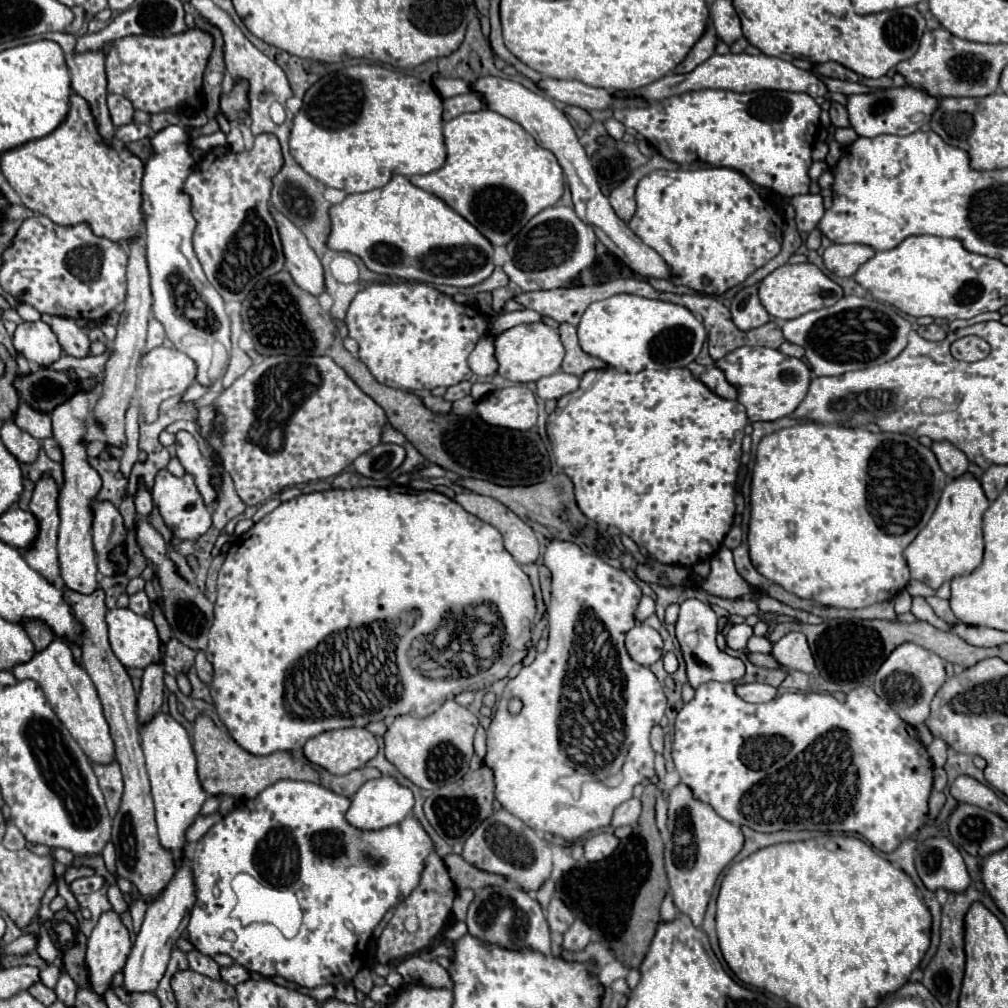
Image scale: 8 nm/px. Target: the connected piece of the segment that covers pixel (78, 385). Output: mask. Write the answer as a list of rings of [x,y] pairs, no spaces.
[[[37,368],[25,376],[17,374],[13,380],[19,398],[43,414],[51,414],[53,408],[65,404],[65,400],[77,392],[95,390],[97,384],[99,380],[93,376],[73,380],[67,372],[57,372],[53,368]]]

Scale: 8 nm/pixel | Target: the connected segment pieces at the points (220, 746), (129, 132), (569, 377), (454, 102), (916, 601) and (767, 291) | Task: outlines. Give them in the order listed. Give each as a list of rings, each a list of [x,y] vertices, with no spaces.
[[[199,716],[193,724],[193,750],[197,756],[197,764],[199,764],[199,780],[205,788],[207,794],[213,796],[221,796],[221,794],[229,794],[233,798],[253,798],[257,796],[257,792],[263,792],[269,784],[275,784],[277,780],[289,778],[289,780],[307,780],[307,782],[315,782],[321,784],[337,794],[343,794],[347,798],[351,798],[361,784],[365,784],[367,780],[379,778],[381,772],[377,768],[357,768],[349,774],[337,776],[327,772],[321,766],[311,764],[301,752],[275,752],[269,756],[253,756],[247,750],[243,750],[225,728],[215,726],[215,722],[209,716]]]
[[[131,122],[131,124],[125,124],[125,126],[121,126],[121,128],[117,130],[115,138],[117,138],[117,142],[121,142],[121,144],[127,144],[127,142],[143,140],[143,138],[147,138],[149,134],[151,134],[151,128],[149,128],[149,124],[135,124],[135,122]]]
[[[557,372],[537,382],[537,396],[541,400],[559,400],[561,396],[567,396],[569,392],[575,392],[577,384],[579,384],[577,376],[567,372]]]
[[[467,92],[467,94],[447,98],[443,102],[443,106],[445,106],[445,120],[451,120],[451,118],[465,114],[465,112],[479,112],[483,108],[483,102],[475,94]]]
[[[913,598],[913,608],[911,608],[911,612],[913,612],[919,620],[925,620],[925,622],[933,624],[933,626],[939,628],[939,630],[951,630],[951,624],[943,622],[941,618],[937,618],[925,598]]]
[[[783,264],[769,276],[765,276],[759,284],[759,298],[765,310],[773,318],[781,320],[793,320],[797,316],[803,316],[805,312],[833,306],[837,300],[841,300],[843,288],[835,284],[829,276],[825,276],[815,264]]]

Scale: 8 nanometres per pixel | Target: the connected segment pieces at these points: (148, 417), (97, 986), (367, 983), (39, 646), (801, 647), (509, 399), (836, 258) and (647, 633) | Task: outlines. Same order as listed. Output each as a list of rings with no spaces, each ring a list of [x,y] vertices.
[[[159,346],[149,354],[145,354],[139,362],[139,386],[137,386],[137,398],[139,398],[139,406],[143,408],[145,422],[155,422],[157,406],[171,396],[183,396],[187,388],[195,382],[195,376],[197,376],[195,360],[189,360],[189,356],[177,352],[175,348]]]
[[[109,910],[101,914],[97,926],[87,940],[87,972],[89,986],[101,998],[111,988],[113,974],[123,970],[125,960],[131,950],[131,940],[127,928],[121,924],[119,914]]]
[[[361,968],[359,972],[357,972],[357,976],[353,978],[353,984],[355,984],[355,988],[357,990],[361,990],[365,996],[371,992],[371,988],[373,988],[373,980],[371,980],[371,970],[369,968]]]
[[[25,620],[25,628],[27,628],[25,632],[29,634],[29,638],[31,638],[31,642],[33,642],[33,646],[35,646],[37,652],[43,652],[55,640],[53,632],[45,624],[41,624],[41,622]]]
[[[789,632],[777,644],[773,644],[773,656],[787,670],[801,670],[801,672],[815,670],[813,654],[801,632]]]
[[[527,386],[491,392],[479,402],[477,412],[487,424],[511,430],[529,430],[537,422],[535,394]]]
[[[831,244],[823,252],[825,266],[835,276],[853,276],[857,268],[873,256],[875,256],[875,250],[865,244]]]
[[[639,624],[627,632],[625,646],[629,656],[641,664],[641,666],[651,666],[663,656],[663,640],[659,632],[647,624]]]

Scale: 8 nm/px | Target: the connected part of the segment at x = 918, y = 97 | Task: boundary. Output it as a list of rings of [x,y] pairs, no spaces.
[[[911,86],[889,88],[889,90],[873,90],[869,94],[855,94],[847,100],[847,112],[853,130],[859,136],[879,136],[879,134],[897,134],[907,136],[917,132],[923,124],[929,124],[931,114],[937,108],[937,98],[925,94],[923,90],[915,90]]]

